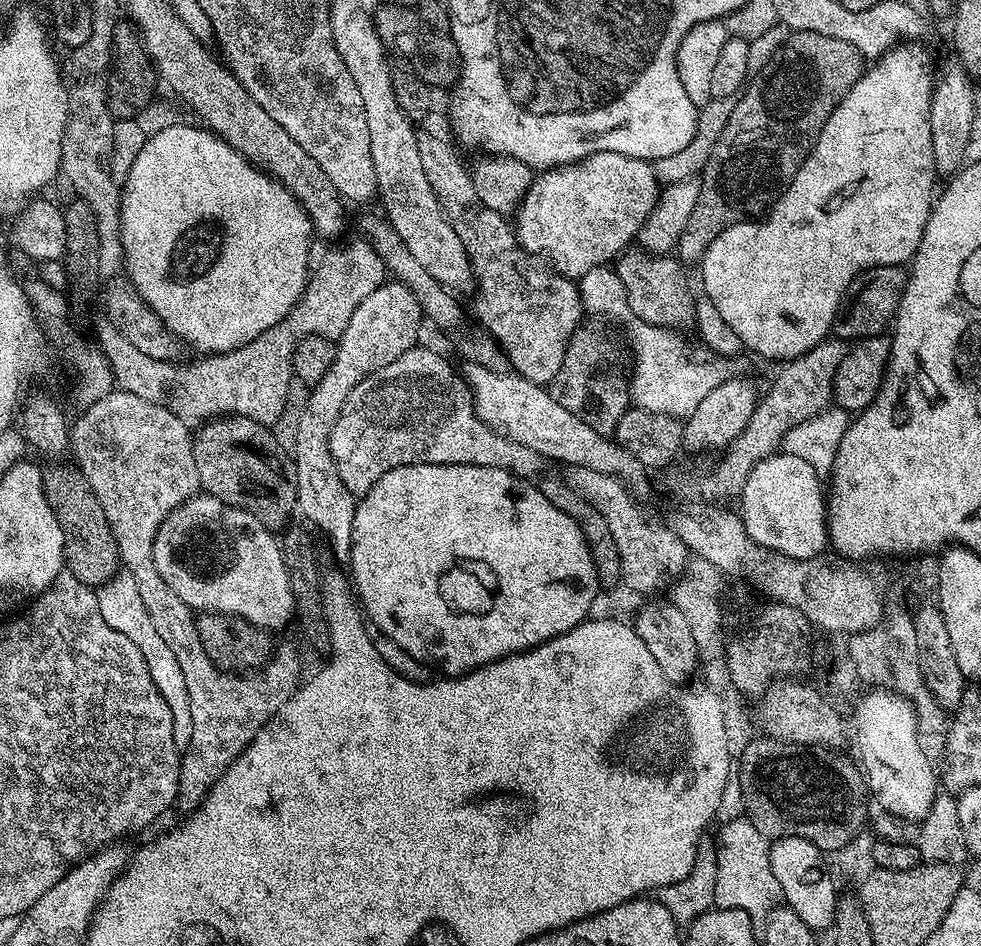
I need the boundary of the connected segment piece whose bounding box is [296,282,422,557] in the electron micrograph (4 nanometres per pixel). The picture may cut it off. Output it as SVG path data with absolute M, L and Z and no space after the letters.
M382 283L367 298L362 298L362 302L358 302L358 310L350 314L350 322L346 322L346 330L336 344L336 357L330 370L309 391L312 393L308 396L304 421L300 424L300 437L296 440L297 446L301 448L300 456L304 459L299 461L296 474L296 502L299 515L304 515L309 520L307 523L325 536L340 556L347 557L352 551L352 531L358 500L338 474L328 449L328 439L350 390L354 390L354 386L358 386L358 382L370 374L382 370L382 366L390 366L390 362L402 358L406 350L414 347L419 341L416 339L420 336L420 320L422 313L418 298L405 284Z

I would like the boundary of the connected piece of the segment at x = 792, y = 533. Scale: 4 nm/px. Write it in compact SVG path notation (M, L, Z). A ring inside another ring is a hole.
M781 451L759 460L744 483L742 517L754 542L791 559L810 559L829 547L826 519L826 488L821 476L794 454Z

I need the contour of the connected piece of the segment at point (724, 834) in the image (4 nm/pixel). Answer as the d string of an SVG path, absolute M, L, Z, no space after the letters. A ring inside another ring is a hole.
M747 818L725 820L719 826L720 833L714 836L718 858L718 878L714 882L715 907L771 909L780 896L780 887L772 867L768 865L768 837L762 835L758 826L751 824Z

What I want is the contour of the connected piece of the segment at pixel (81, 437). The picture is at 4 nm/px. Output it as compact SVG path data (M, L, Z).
M91 404L81 412L69 427L69 449L71 455L74 454L73 461L90 482L95 497L100 501L111 533L114 534L115 544L119 546L121 565L138 582L138 594L142 594L142 602L150 614L150 622L154 630L158 630L162 642L170 646L174 658L178 658L178 668L182 670L182 678L186 681L192 733L190 746L182 752L176 804L184 814L191 814L200 807L209 790L216 784L217 778L244 753L246 746L262 730L262 726L266 726L266 722L270 722L274 714L278 714L281 706L300 687L300 656L290 645L284 644L281 648L279 645L273 651L272 659L251 674L223 672L214 666L214 662L210 662L210 654L206 654L202 646L195 623L191 619L186 620L187 604L170 589L154 566L153 542L165 521L162 519L162 508L148 512L148 500L136 500L136 486L132 488L130 476L126 476L126 472L122 472L122 476L110 474L110 446L104 444L104 454L100 456L100 432L96 434L96 438L90 436L90 430L100 430L106 426L94 426L94 408Z

